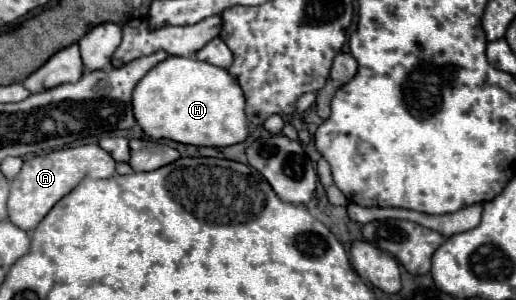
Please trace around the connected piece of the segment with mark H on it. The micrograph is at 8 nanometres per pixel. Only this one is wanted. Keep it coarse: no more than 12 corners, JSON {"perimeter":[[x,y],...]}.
{"perimeter":[[169,56],[133,90],[151,138],[231,146],[245,96],[219,66]]}

